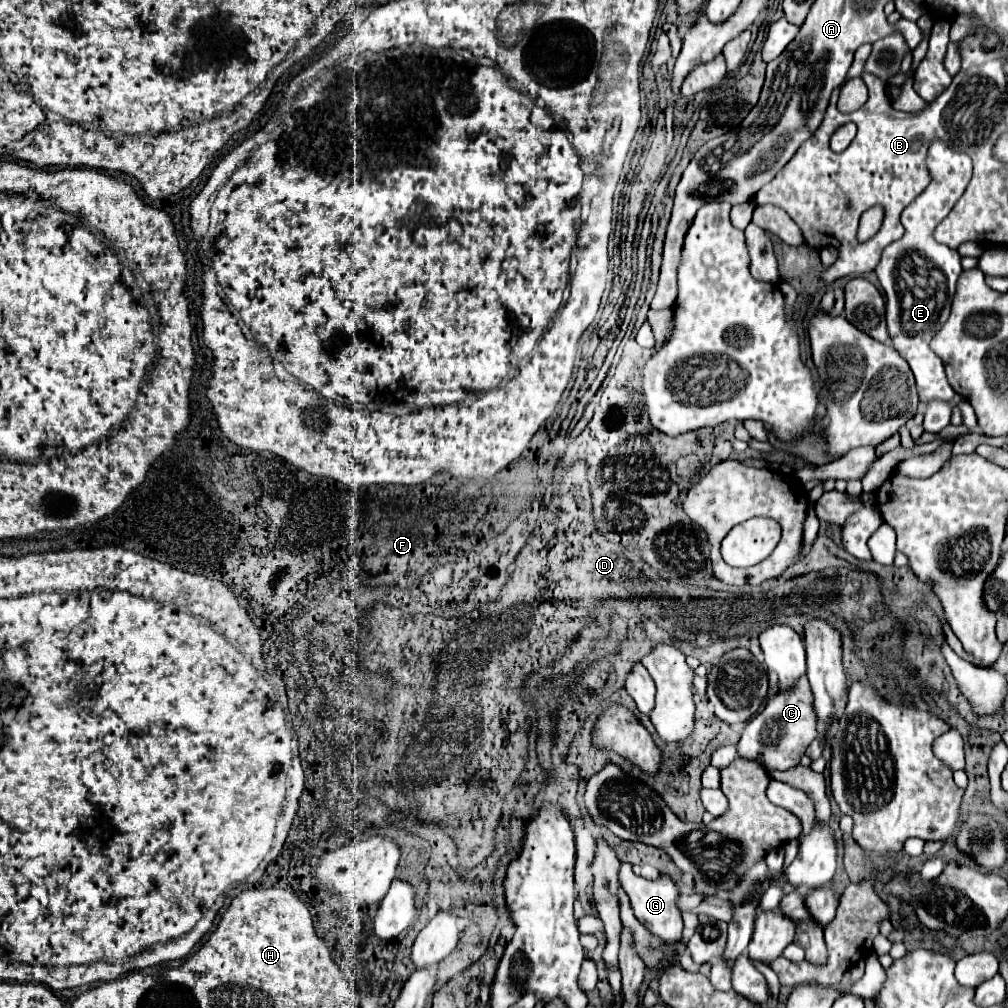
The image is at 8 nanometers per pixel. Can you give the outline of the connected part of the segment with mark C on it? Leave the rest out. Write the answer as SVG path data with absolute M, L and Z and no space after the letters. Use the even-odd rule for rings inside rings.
M802 676L796 680L796 688L788 688L784 692L776 692L768 698L764 710L756 714L750 724L746 724L744 734L738 742L738 754L744 758L758 758L768 768L774 770L790 770L800 764L800 758L804 756L806 748L812 740L818 738L816 730L816 712L814 712L814 694L810 690L808 678ZM768 736L774 736L772 742L766 742Z

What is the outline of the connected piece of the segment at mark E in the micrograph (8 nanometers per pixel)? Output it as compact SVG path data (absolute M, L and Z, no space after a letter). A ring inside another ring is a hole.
M934 138L928 148L926 168L932 180L926 186L926 190L910 206L906 206L906 210L903 210L902 224L906 228L904 236L892 242L882 252L882 260L876 266L876 274L886 296L888 332L894 342L894 348L906 358L906 362L914 372L922 406L934 400L948 402L956 394L946 380L942 360L930 348L930 340L948 320L950 304L956 292L956 280L962 272L962 266L960 266L960 254L956 250L938 244L932 234L934 228L940 224L940 220L952 210L956 200L964 194L972 176L972 160L968 154L952 150L942 138ZM902 274L914 280L914 284L908 284L908 280ZM918 280L926 280L926 284L916 284Z

